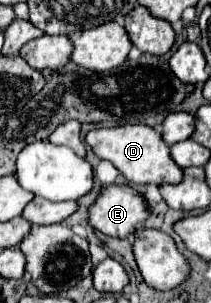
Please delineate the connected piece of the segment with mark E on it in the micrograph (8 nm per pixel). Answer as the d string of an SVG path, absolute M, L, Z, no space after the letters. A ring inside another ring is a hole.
M102 185L100 195L88 209L90 225L110 237L134 233L146 217L148 205L130 185Z

